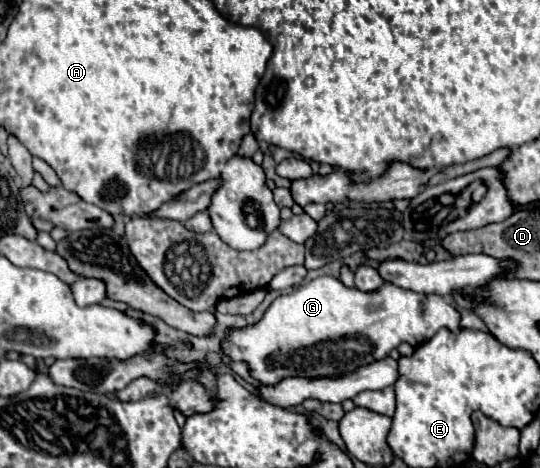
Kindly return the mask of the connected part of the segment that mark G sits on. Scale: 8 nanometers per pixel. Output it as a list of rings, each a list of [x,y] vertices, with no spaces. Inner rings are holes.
[[[326,275],[288,295],[276,297],[256,325],[230,333],[224,351],[232,361],[244,361],[250,375],[262,383],[276,383],[290,375],[330,377],[378,361],[402,341],[416,347],[442,327],[458,331],[458,321],[460,315],[454,305],[448,305],[438,295],[414,293],[392,283],[384,283],[380,291],[362,293]],[[290,357],[298,357],[296,367],[290,363]]]

